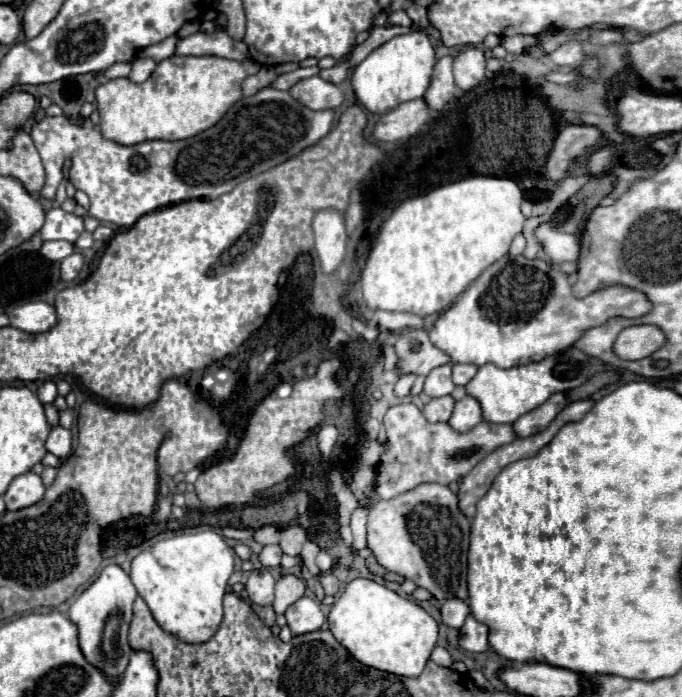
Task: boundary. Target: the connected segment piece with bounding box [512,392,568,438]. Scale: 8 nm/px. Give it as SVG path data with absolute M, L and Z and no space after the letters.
M558 392L558 394L552 394L540 408L534 408L532 412L520 416L520 420L516 420L512 424L512 430L516 432L518 438L526 438L526 436L532 436L536 432L542 432L554 418L556 414L568 404L568 398L566 394Z

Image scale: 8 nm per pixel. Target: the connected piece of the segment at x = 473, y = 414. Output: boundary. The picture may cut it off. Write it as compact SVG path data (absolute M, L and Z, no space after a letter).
M464 396L462 400L458 400L452 412L452 418L448 420L448 424L456 432L468 432L480 422L482 422L482 408L480 408L480 402L472 396Z

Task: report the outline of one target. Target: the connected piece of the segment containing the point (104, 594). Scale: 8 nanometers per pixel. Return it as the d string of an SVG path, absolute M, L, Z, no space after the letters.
M108 564L100 576L74 600L68 610L70 620L78 626L80 648L90 664L100 668L106 676L118 678L132 654L128 646L128 626L132 620L132 602L136 598L136 588L130 576L116 564Z

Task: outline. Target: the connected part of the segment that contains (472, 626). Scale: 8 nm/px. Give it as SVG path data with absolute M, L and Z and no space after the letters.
M472 614L460 628L458 642L468 652L486 652L488 650L488 626L478 622Z

